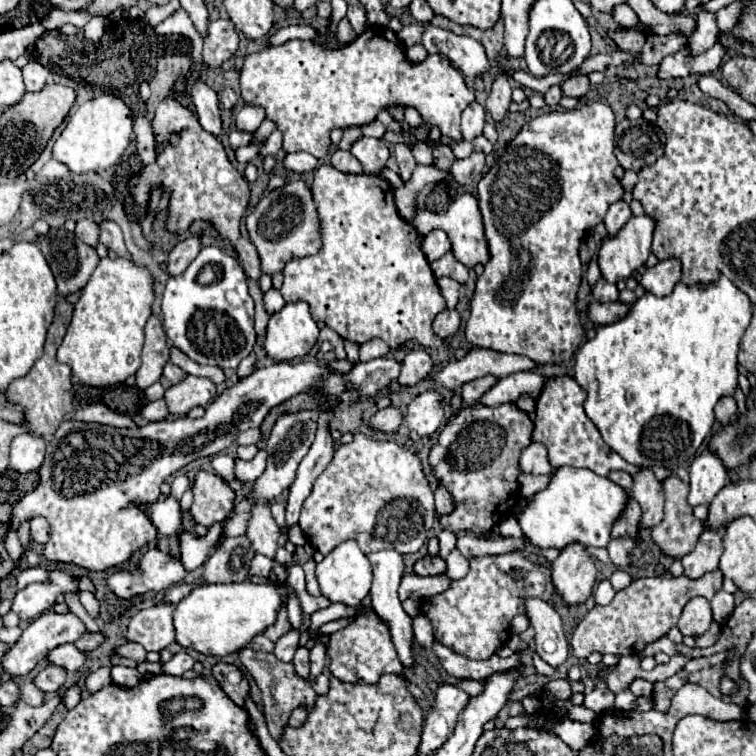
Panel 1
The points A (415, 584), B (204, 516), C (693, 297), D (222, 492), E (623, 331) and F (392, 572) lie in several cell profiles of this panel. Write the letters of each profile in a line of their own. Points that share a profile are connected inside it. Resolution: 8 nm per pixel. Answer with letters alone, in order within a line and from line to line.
A
B D
C E
F

